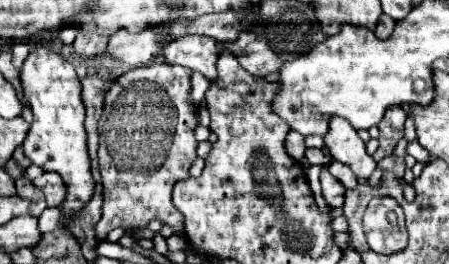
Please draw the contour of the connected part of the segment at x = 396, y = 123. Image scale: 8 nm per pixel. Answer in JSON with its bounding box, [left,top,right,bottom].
[374,106,408,162]

